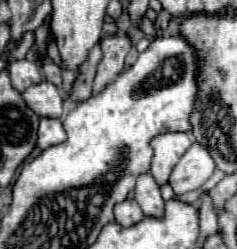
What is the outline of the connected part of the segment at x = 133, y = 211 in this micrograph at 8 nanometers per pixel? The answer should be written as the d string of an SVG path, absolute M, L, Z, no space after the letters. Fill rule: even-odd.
M124 200L122 204L116 204L114 214L116 214L116 222L126 228L138 224L144 218L144 212L140 210L140 206L134 200Z

